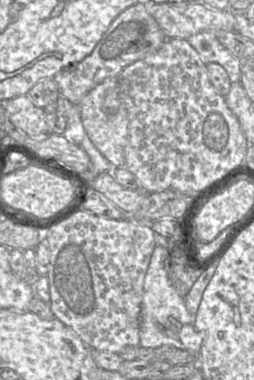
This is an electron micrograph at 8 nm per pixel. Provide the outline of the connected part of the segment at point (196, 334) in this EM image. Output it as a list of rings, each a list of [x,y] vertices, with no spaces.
[[[156,245],[145,275],[140,313],[140,346],[158,348],[169,345],[190,352],[195,359],[202,345],[202,333],[195,327],[195,316],[186,308],[185,299],[178,294],[169,278],[169,255],[167,248]]]

